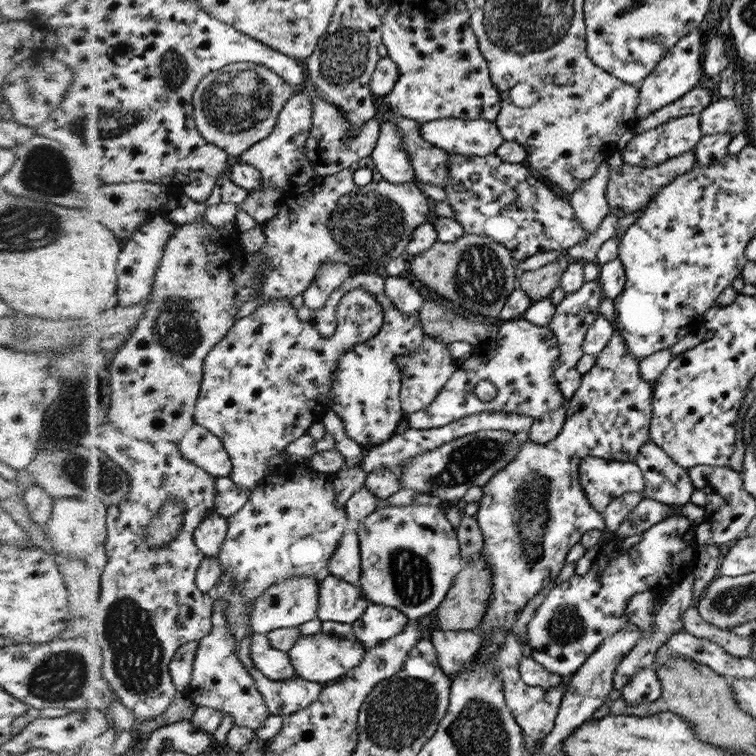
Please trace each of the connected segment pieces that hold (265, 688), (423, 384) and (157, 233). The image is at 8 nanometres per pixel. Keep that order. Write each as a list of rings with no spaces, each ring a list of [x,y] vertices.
[[[249,634],[239,649],[239,656],[254,675],[273,715],[290,716],[317,702],[326,686],[308,682],[300,676],[284,681],[267,678],[254,662],[251,651],[252,643],[253,634]]]
[[[425,334],[423,345],[412,352],[410,358],[400,358],[400,366],[404,366],[403,384],[400,389],[400,399],[403,402],[404,414],[408,416],[427,409],[428,406],[435,402],[439,393],[446,388],[452,373],[458,370],[459,364],[454,361],[450,353],[450,343],[441,342],[435,336]]]
[[[155,214],[148,218],[141,229],[126,241],[125,249],[119,260],[119,294],[116,304],[125,307],[134,306],[153,294],[158,269],[170,239],[179,231],[180,224],[166,220]]]

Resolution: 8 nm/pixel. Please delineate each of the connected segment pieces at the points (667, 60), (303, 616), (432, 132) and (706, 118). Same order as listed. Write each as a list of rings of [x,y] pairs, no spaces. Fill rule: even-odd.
[[[695,30],[683,37],[674,45],[666,57],[655,67],[655,71],[640,82],[639,106],[636,107],[638,120],[648,116],[671,102],[678,101],[686,93],[690,93],[700,82],[702,68],[700,66],[700,54],[702,54],[702,32]]]
[[[298,576],[271,586],[258,598],[251,618],[256,633],[267,635],[274,630],[300,627],[311,620],[319,618],[321,578]]]
[[[436,119],[419,126],[421,137],[452,154],[488,156],[506,140],[495,121],[484,119]]]
[[[718,98],[698,115],[704,136],[729,132],[734,138],[749,131],[747,116],[734,98]]]

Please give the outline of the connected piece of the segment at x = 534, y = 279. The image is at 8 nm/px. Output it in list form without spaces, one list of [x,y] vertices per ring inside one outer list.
[[[566,254],[536,270],[520,273],[520,276],[518,276],[519,288],[533,302],[549,298],[555,289],[560,288],[564,271],[572,263],[572,259],[570,255]]]

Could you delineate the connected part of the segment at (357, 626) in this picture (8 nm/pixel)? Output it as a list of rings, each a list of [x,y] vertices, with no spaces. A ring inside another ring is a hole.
[[[371,603],[363,616],[351,624],[351,636],[363,643],[367,649],[403,632],[410,619],[403,611]]]

